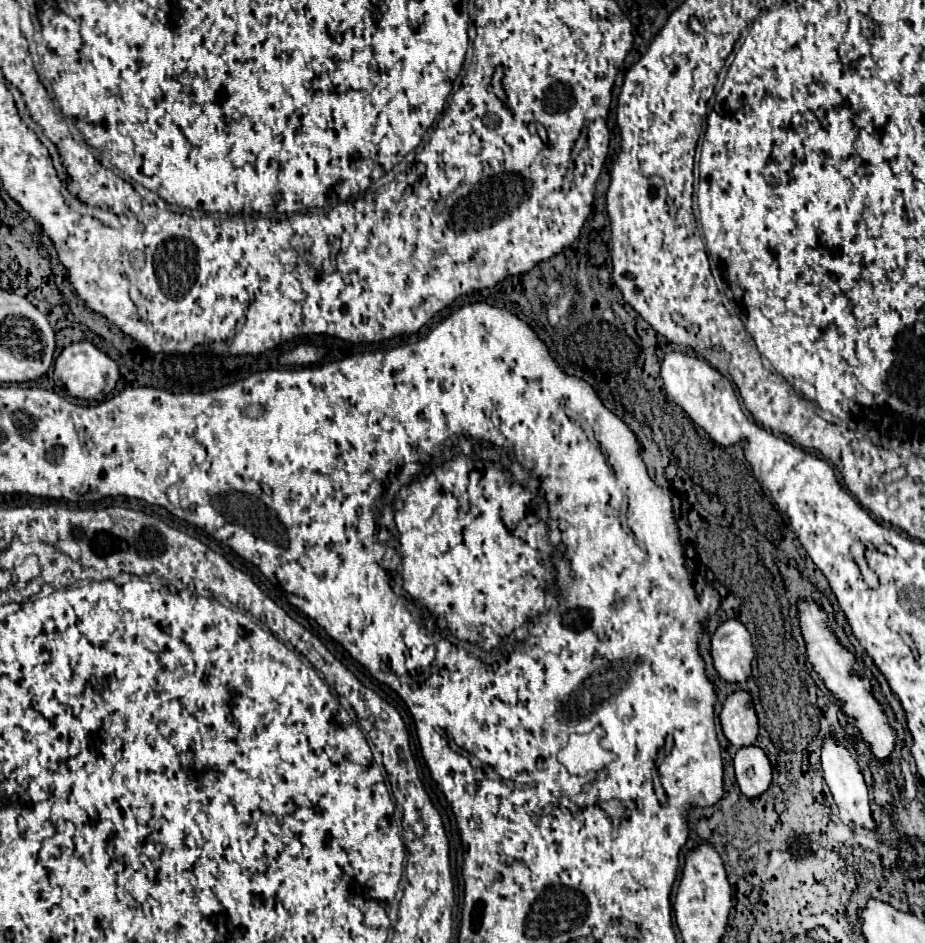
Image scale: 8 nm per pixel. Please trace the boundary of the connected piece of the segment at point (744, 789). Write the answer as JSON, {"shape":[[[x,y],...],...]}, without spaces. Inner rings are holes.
{"shape":[[[757,746],[739,748],[733,758],[733,766],[737,784],[745,798],[753,800],[767,792],[771,784],[771,764],[761,748]]]}

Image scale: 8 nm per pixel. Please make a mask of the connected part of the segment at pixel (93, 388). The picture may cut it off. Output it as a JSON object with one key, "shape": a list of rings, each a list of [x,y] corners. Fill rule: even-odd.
{"shape":[[[75,342],[75,344],[65,346],[65,350],[55,360],[53,376],[55,376],[55,384],[73,398],[105,400],[119,382],[119,368],[107,354],[97,350],[91,342]]]}

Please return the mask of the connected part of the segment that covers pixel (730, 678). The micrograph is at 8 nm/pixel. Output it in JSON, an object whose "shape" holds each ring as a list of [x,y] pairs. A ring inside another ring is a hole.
{"shape":[[[737,620],[723,622],[711,636],[713,666],[725,682],[745,682],[755,656],[747,628]]]}

